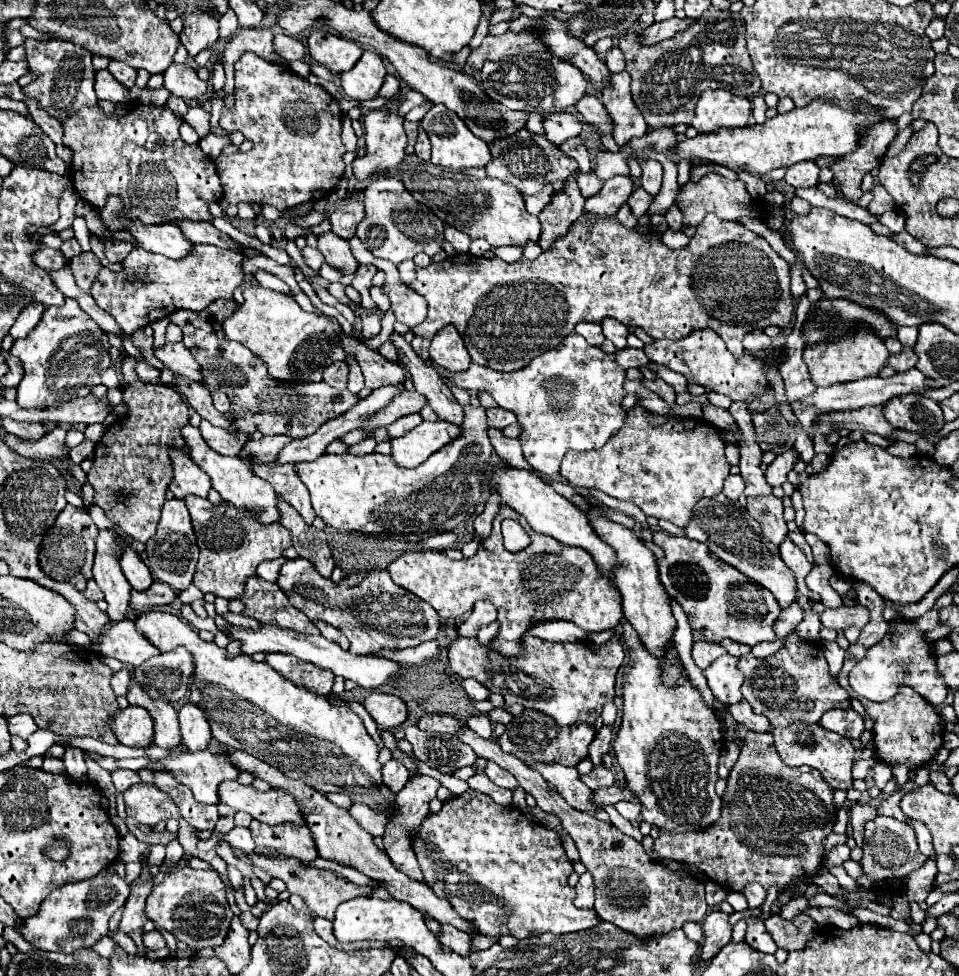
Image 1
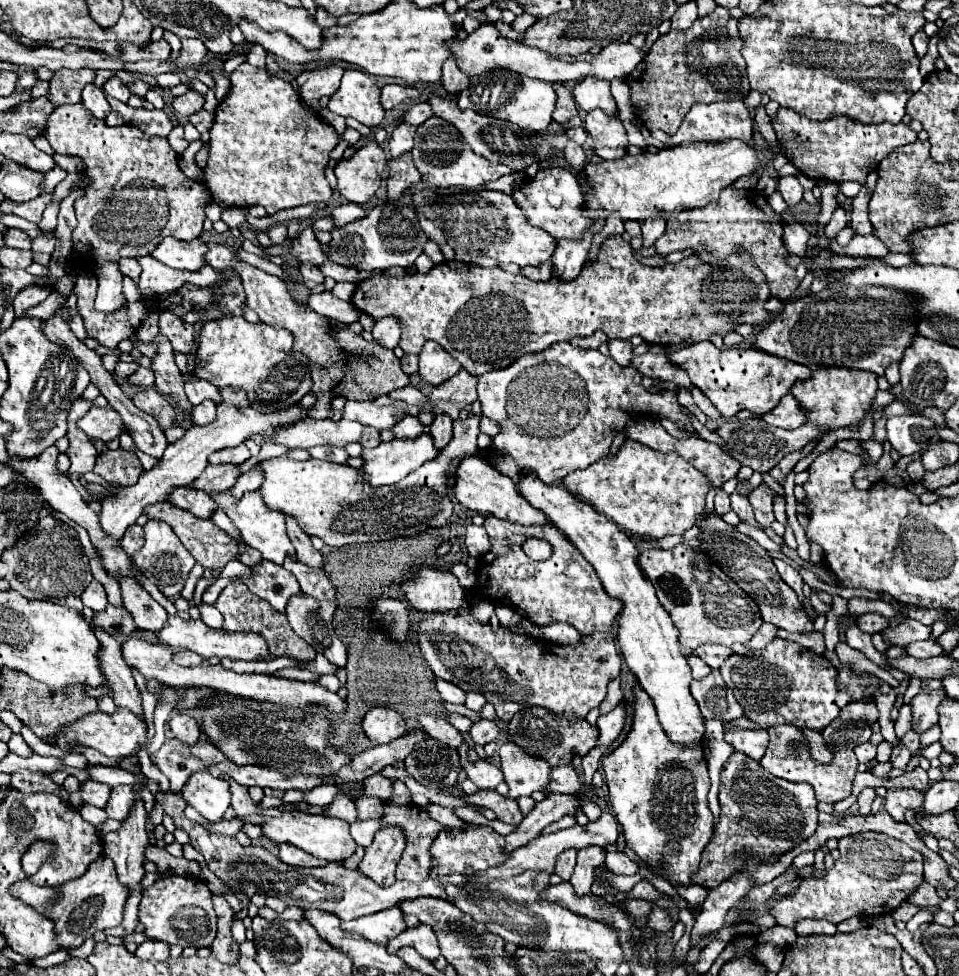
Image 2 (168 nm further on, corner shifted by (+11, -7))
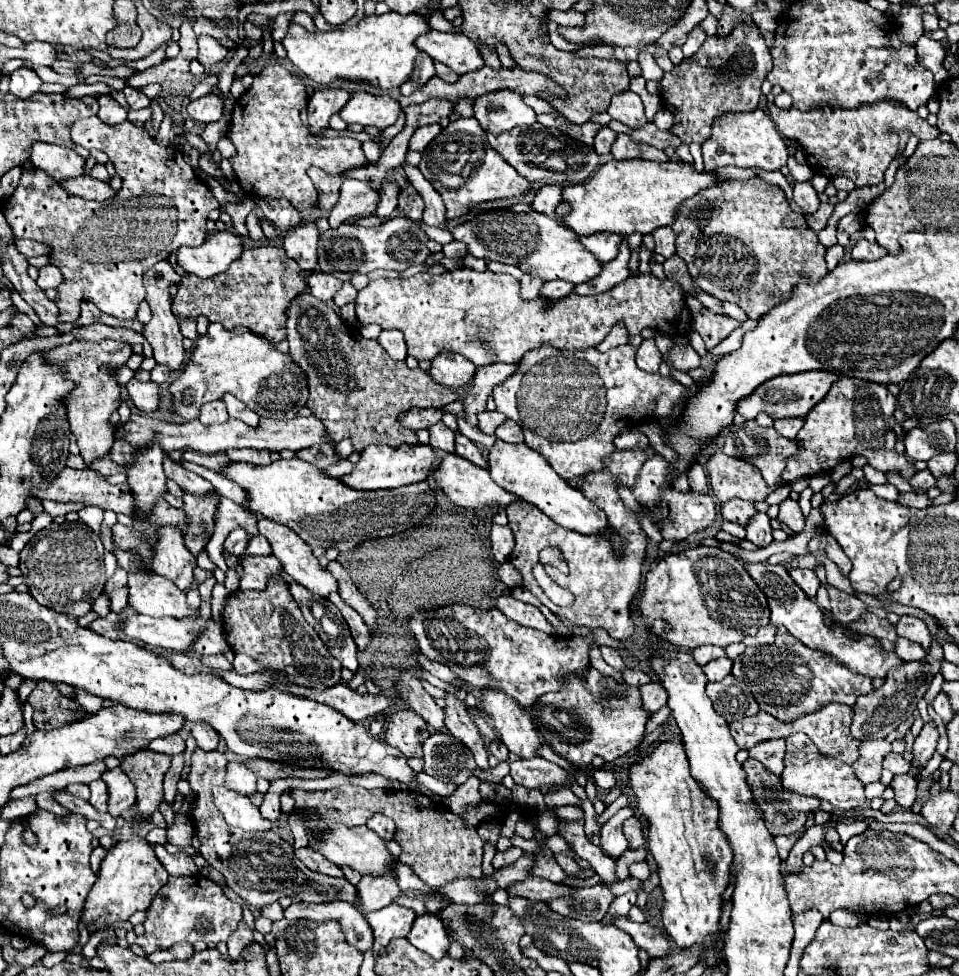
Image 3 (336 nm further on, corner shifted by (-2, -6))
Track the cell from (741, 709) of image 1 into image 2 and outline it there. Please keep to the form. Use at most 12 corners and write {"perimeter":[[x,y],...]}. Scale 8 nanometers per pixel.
{"perimeter":[[728,728],[724,740],[738,752],[760,760],[768,730]]}

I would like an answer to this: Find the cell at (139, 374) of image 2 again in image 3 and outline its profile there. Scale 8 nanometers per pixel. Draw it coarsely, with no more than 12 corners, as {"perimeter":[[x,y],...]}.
{"perimeter":[[155,365],[151,381],[165,383],[171,377],[167,365]]}

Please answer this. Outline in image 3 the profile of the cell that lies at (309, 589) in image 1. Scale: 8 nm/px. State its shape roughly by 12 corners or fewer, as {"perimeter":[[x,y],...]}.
{"perimeter":[[245,555],[241,589],[261,591],[267,579],[279,575],[281,563],[273,555]]}

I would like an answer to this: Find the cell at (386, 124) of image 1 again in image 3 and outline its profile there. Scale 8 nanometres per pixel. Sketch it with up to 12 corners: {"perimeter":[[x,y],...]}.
{"perimeter":[[345,179],[329,225],[375,215],[379,193]]}

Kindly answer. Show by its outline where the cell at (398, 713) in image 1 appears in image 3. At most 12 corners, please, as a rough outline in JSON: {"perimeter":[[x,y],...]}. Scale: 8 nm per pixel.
{"perimeter":[[411,709],[393,713],[385,743],[423,757],[427,723]]}

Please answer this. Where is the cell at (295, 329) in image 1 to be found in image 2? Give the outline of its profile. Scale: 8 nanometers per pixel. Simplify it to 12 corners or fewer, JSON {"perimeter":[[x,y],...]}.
{"perimeter":[[242,316],[198,336],[216,388],[274,412],[312,388],[294,336]]}

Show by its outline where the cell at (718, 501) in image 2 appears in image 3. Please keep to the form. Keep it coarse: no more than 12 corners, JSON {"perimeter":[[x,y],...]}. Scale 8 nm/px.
{"perimeter":[[733,499],[721,505],[723,519],[747,527],[757,509]]}

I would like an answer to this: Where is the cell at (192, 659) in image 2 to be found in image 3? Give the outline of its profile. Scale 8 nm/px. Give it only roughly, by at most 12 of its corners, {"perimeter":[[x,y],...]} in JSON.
{"perimeter":[[221,653],[203,657],[203,665],[221,671],[231,663]]}

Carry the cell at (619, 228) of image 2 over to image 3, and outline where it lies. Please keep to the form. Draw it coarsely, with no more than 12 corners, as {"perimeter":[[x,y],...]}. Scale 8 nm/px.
{"perimeter":[[623,239],[619,255],[575,295],[599,295],[629,277],[631,251]]}

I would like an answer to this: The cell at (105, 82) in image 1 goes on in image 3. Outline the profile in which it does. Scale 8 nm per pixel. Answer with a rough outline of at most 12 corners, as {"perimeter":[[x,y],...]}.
{"perimeter":[[111,95],[97,97],[97,117],[107,125],[127,119],[127,109]]}

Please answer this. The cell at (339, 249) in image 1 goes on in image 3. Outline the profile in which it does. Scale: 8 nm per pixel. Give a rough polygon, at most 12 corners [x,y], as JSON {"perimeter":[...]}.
{"perimeter":[[297,225],[283,237],[283,249],[303,271],[317,267],[319,231]]}

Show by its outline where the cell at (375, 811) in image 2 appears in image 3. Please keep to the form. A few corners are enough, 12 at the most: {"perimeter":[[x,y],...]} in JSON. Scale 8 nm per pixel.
{"perimeter":[[373,815],[367,827],[381,839],[395,837],[395,821],[381,815]]}

